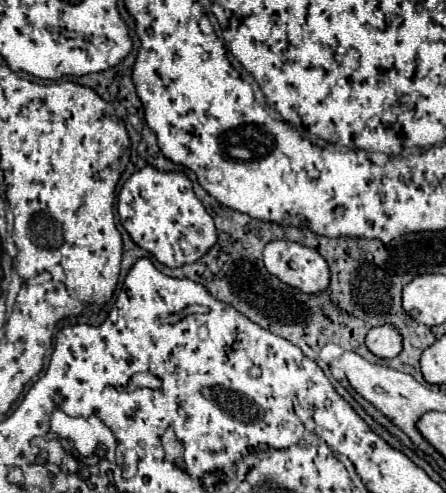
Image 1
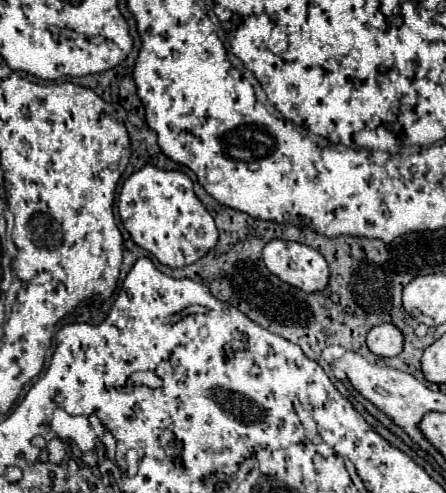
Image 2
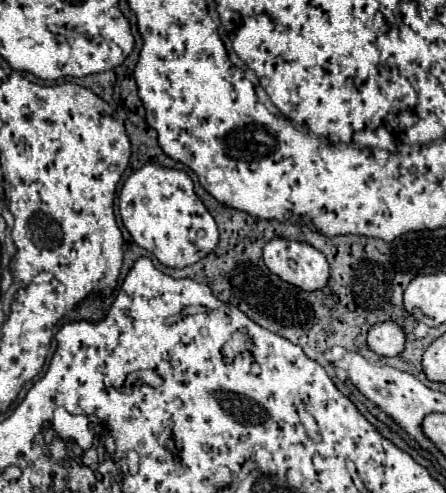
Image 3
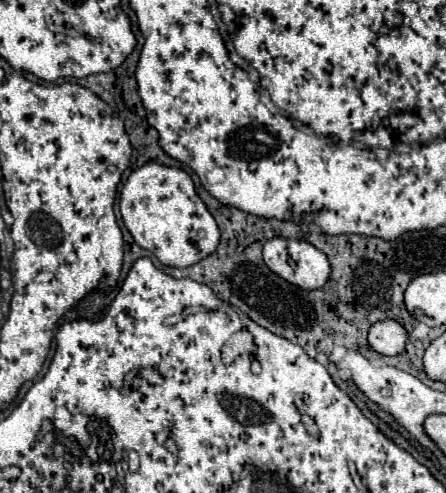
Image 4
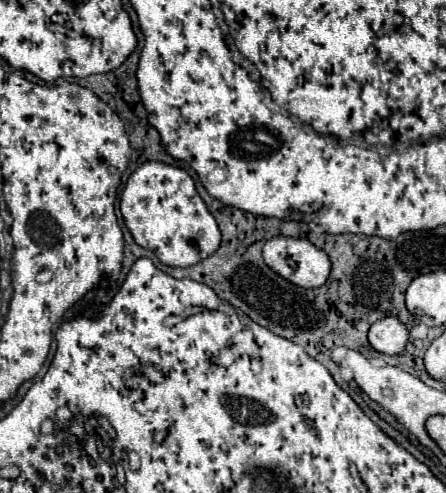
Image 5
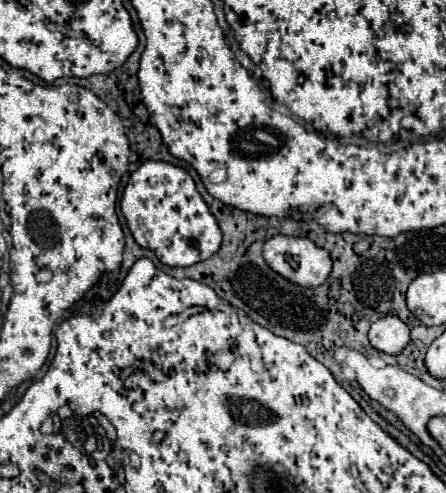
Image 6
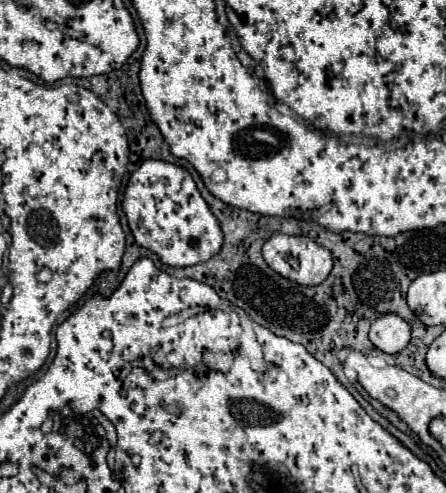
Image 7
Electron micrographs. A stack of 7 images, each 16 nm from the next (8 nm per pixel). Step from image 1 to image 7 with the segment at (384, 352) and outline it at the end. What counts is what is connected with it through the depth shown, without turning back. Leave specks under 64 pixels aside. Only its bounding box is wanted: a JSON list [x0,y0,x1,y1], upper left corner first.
[370,314,412,354]

